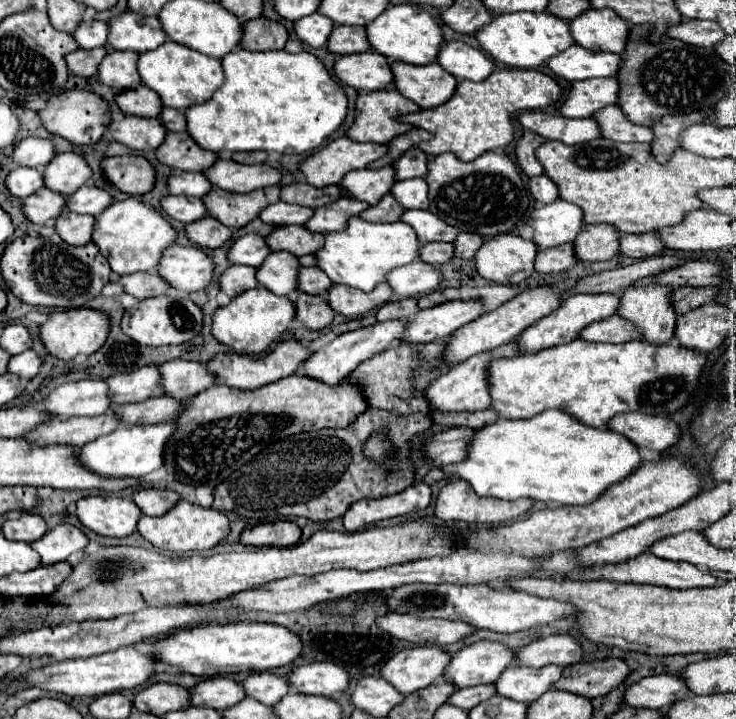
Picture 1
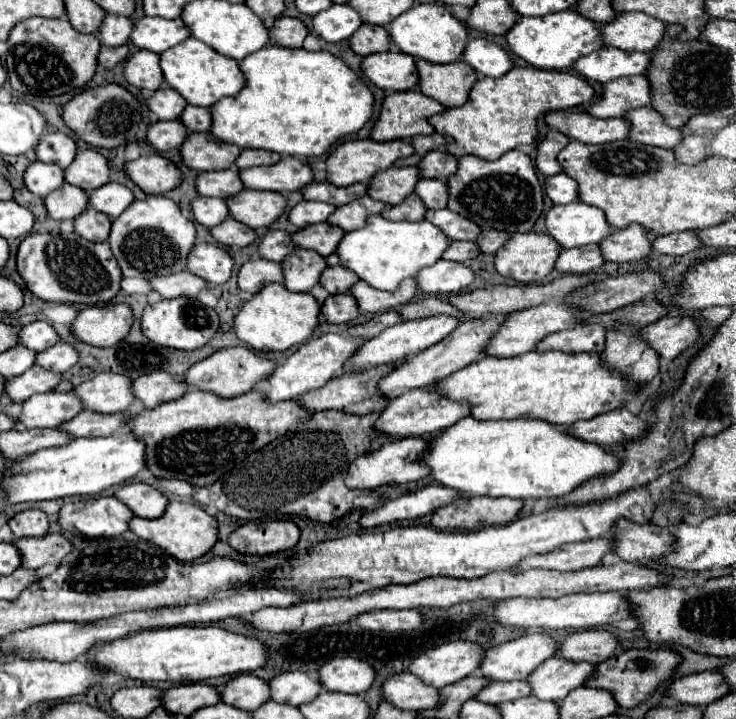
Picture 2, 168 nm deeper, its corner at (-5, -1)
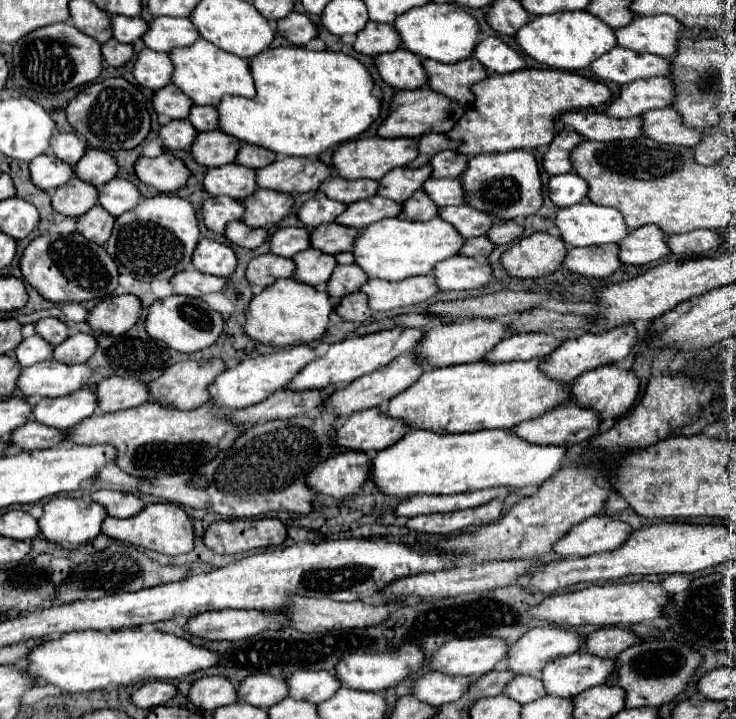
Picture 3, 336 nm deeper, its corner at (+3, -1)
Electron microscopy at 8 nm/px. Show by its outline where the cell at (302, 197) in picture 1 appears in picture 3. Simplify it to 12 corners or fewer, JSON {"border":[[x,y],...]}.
{"border":[[328,178],[320,192],[352,204],[378,192],[376,180]]}

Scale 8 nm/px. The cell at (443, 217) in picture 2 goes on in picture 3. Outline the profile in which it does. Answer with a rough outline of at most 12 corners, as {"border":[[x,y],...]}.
{"border":[[468,204],[440,208],[464,238],[482,236],[494,216]]}

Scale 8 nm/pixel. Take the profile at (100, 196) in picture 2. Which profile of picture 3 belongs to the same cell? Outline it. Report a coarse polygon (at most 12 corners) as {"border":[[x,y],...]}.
{"border":[[124,178],[100,186],[100,206],[116,218],[132,210],[140,190]]}

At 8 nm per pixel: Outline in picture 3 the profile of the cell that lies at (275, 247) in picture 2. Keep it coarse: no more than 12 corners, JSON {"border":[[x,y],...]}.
{"border":[[278,228],[270,248],[292,258],[310,248],[308,228]]}

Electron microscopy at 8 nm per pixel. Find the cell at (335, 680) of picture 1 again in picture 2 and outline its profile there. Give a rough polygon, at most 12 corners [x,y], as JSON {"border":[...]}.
{"border":[[334,658],[318,670],[330,692],[364,694],[374,670],[358,658]]}

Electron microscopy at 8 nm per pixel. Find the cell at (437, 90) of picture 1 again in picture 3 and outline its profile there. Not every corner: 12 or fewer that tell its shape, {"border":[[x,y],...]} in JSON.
{"border":[[476,58],[422,60],[428,86],[472,104],[472,86],[488,78]]}

